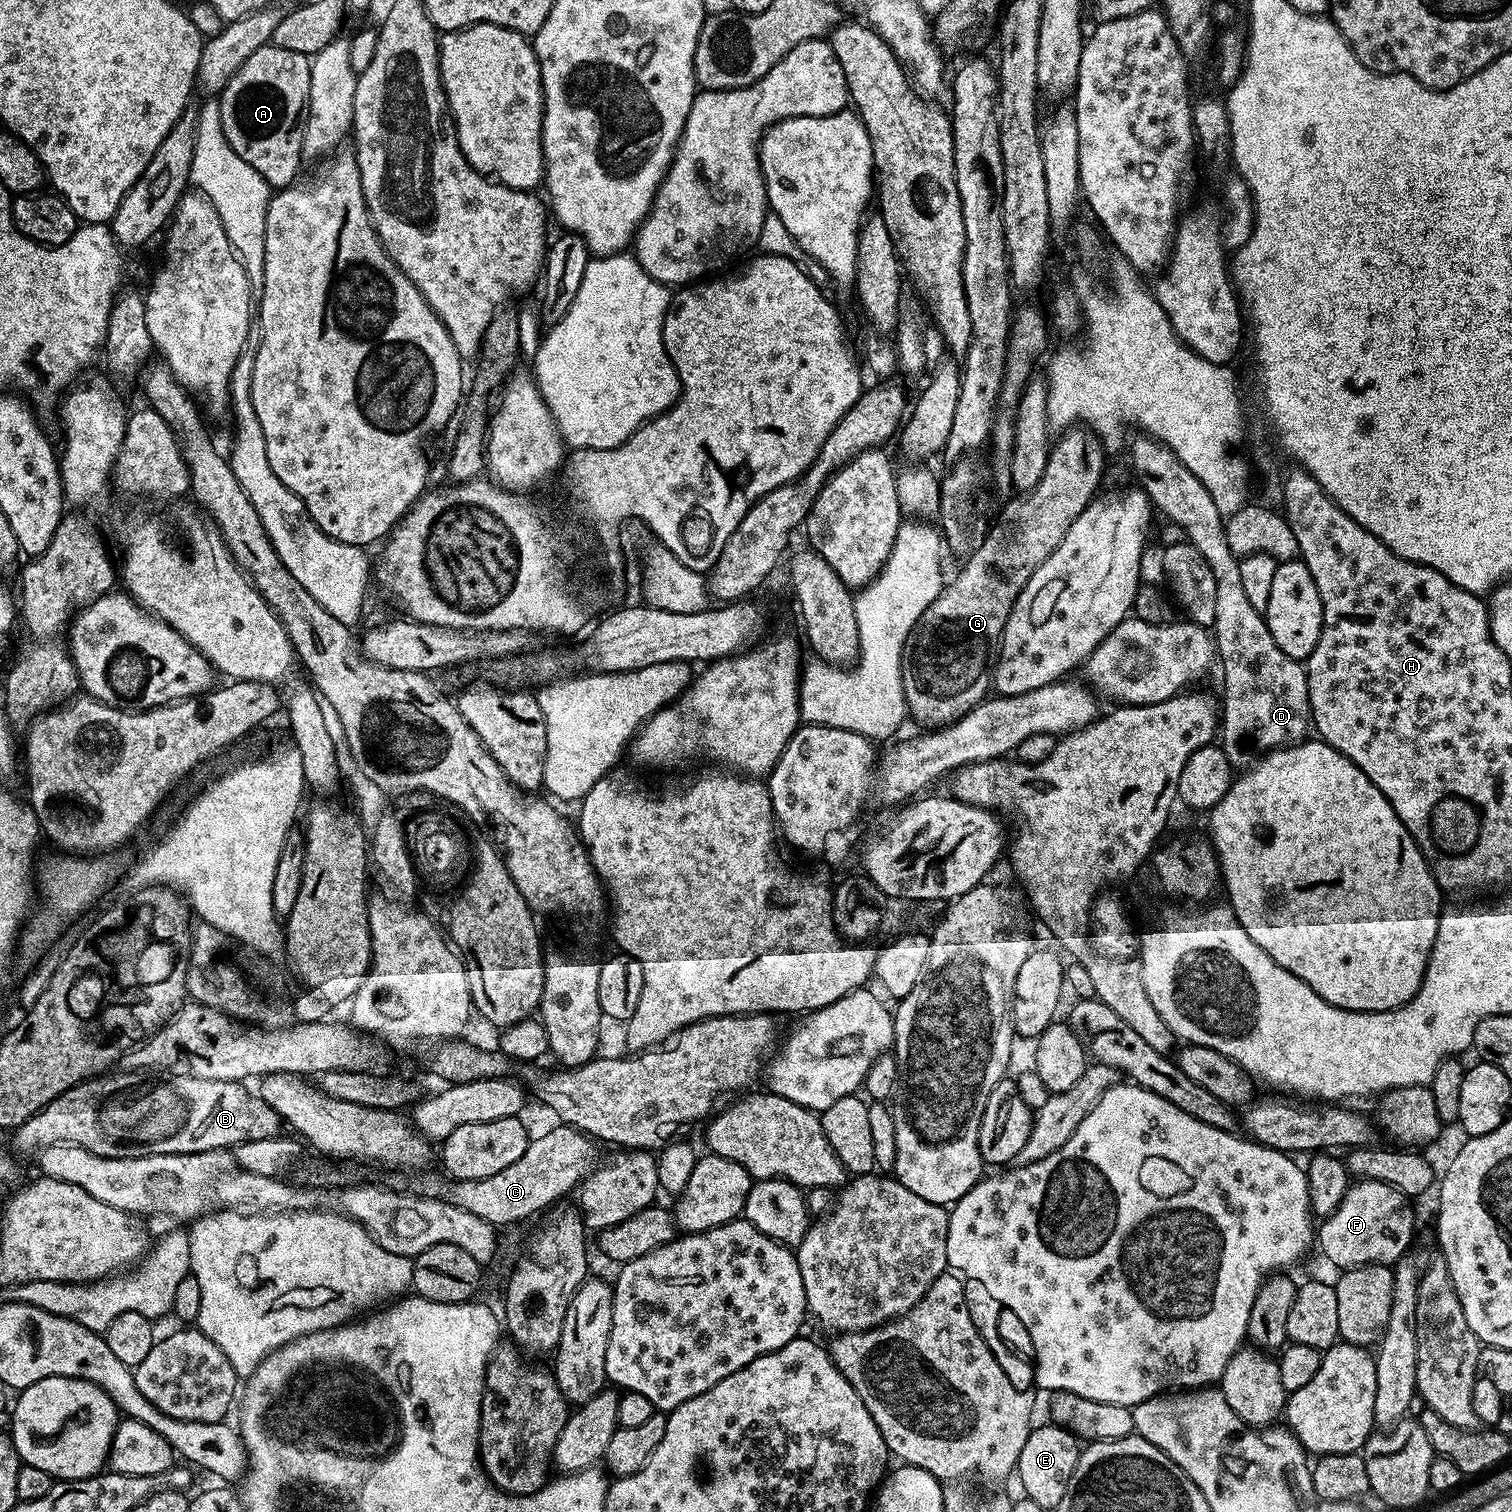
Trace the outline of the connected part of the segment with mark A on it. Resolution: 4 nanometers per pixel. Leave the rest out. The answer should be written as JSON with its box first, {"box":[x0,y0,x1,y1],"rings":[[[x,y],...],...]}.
{"box":[218,43,311,190],"rings":[[[266,43],[242,62],[218,97],[226,142],[230,142],[242,162],[262,174],[272,190],[292,187],[301,175],[302,130],[308,113],[311,65],[311,59],[301,52]]]}

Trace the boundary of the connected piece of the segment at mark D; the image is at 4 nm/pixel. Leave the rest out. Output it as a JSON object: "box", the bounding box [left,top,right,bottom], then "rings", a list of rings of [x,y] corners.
{"box":[1126,434,1310,766],"rings":[[[1136,434],[1136,437],[1131,437],[1130,443],[1127,445],[1126,453],[1132,459],[1132,468],[1136,471],[1139,487],[1143,488],[1144,493],[1147,494],[1148,499],[1152,502],[1152,507],[1157,513],[1164,515],[1165,521],[1172,521],[1180,524],[1185,530],[1187,536],[1187,543],[1200,551],[1202,558],[1206,558],[1206,562],[1210,566],[1210,570],[1214,574],[1214,582],[1216,583],[1216,598],[1214,606],[1214,622],[1211,626],[1211,633],[1216,641],[1216,654],[1218,657],[1218,668],[1224,671],[1224,704],[1222,700],[1222,719],[1218,724],[1218,736],[1222,741],[1222,747],[1226,758],[1230,758],[1230,762],[1234,766],[1248,766],[1253,763],[1261,754],[1265,752],[1273,752],[1275,748],[1286,748],[1289,744],[1298,744],[1305,739],[1310,732],[1310,709],[1308,707],[1308,673],[1305,665],[1299,660],[1290,658],[1286,654],[1282,654],[1278,642],[1274,642],[1274,634],[1270,634],[1268,624],[1264,621],[1264,617],[1258,610],[1254,610],[1254,606],[1250,606],[1250,602],[1246,599],[1246,593],[1242,587],[1242,577],[1240,575],[1240,560],[1230,550],[1229,544],[1226,542],[1226,534],[1224,533],[1225,517],[1220,515],[1218,506],[1214,506],[1214,498],[1210,498],[1210,490],[1206,490],[1206,486],[1202,486],[1202,482],[1198,482],[1198,478],[1194,478],[1194,474],[1190,474],[1190,470],[1186,470],[1183,462],[1176,457],[1174,450],[1165,448],[1159,440],[1152,439],[1147,434]]]}

